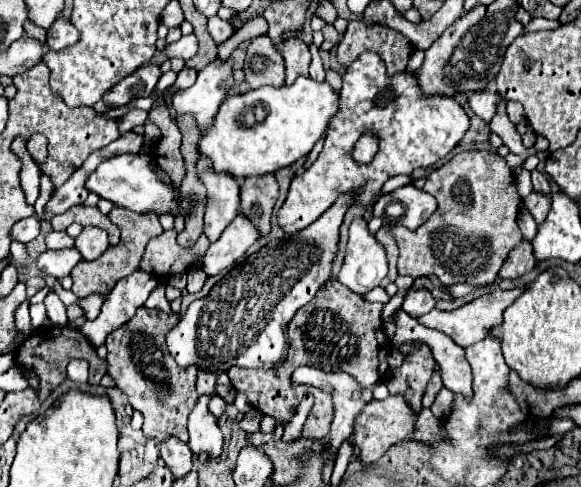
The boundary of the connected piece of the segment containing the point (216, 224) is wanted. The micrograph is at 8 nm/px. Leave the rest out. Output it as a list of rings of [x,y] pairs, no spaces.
[[[199,158],[197,172],[209,196],[205,210],[205,236],[215,242],[239,214],[239,184],[229,174],[215,174],[207,158]]]

